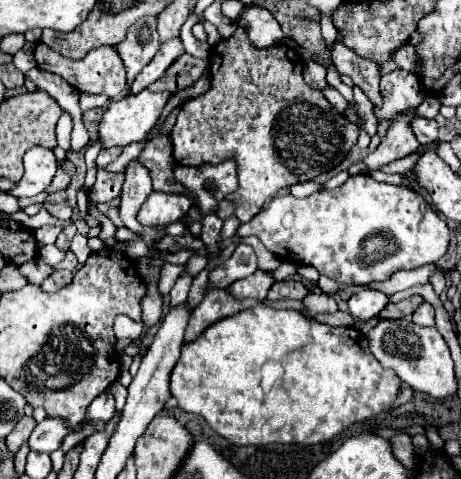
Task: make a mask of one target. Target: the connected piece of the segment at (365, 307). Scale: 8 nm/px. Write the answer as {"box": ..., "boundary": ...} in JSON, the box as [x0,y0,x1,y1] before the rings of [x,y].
{"box":[348,290,388,320],"boundary":[[[362,290],[352,296],[352,304],[348,304],[348,312],[358,320],[370,320],[378,316],[380,310],[388,304],[388,296],[378,290]]]}

